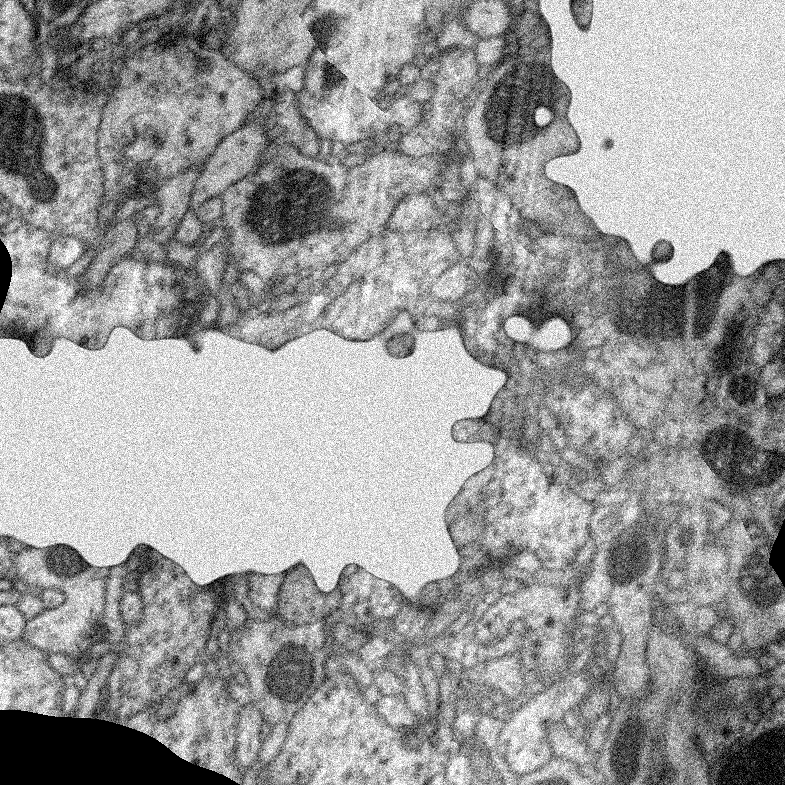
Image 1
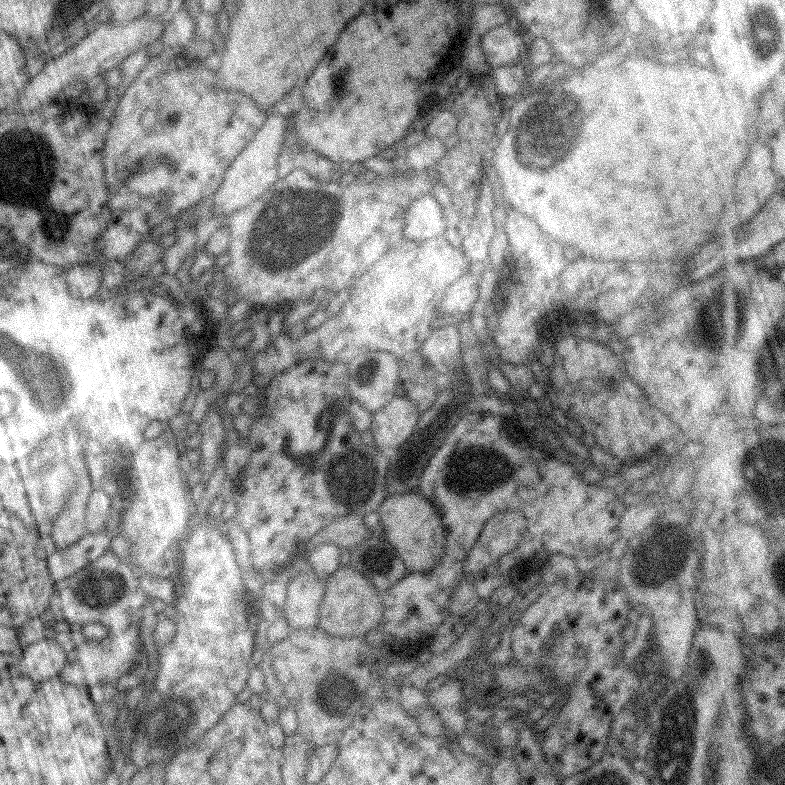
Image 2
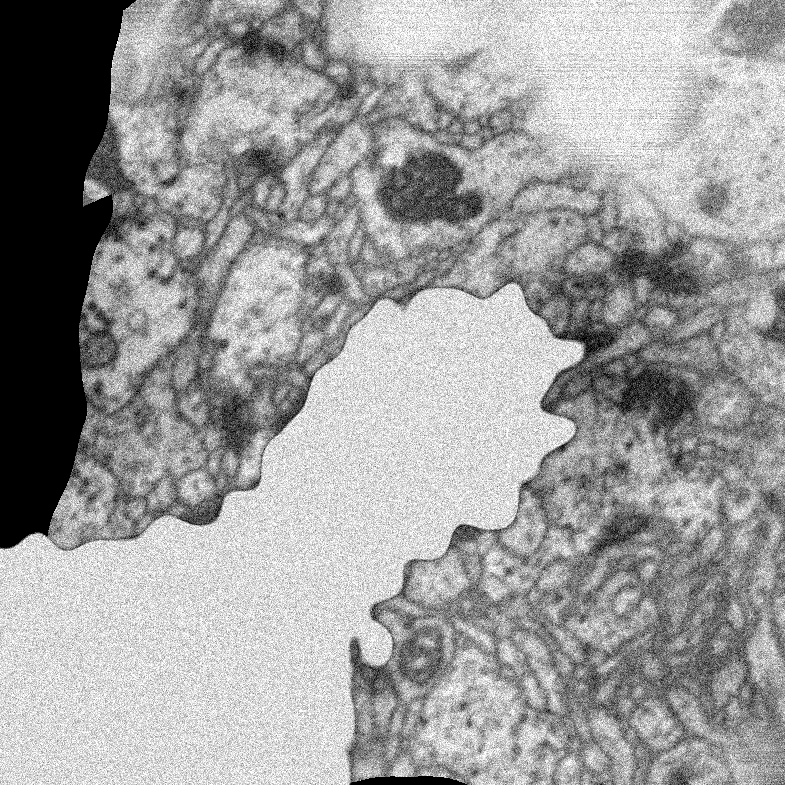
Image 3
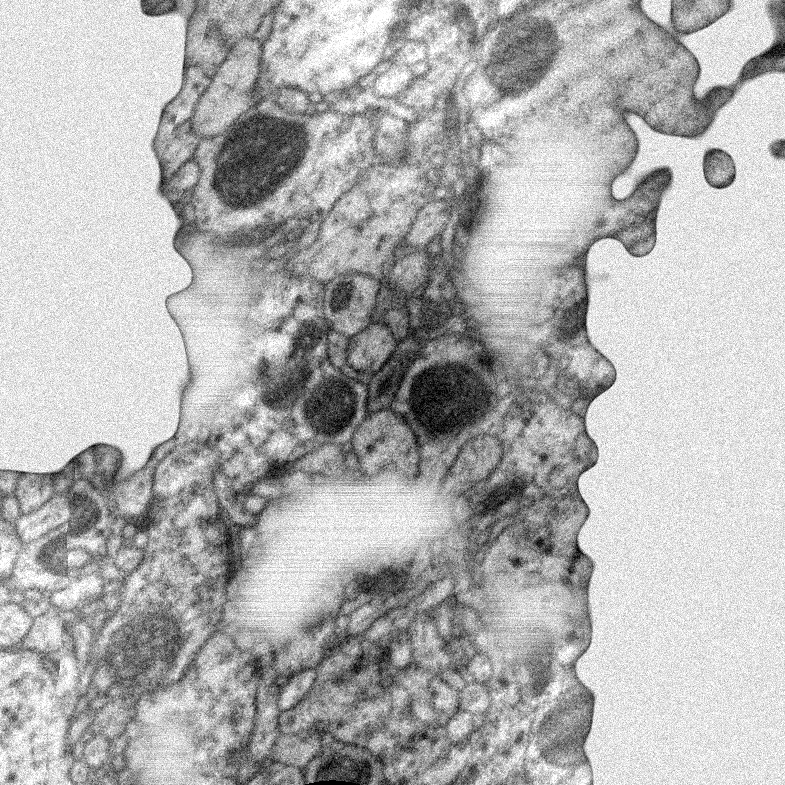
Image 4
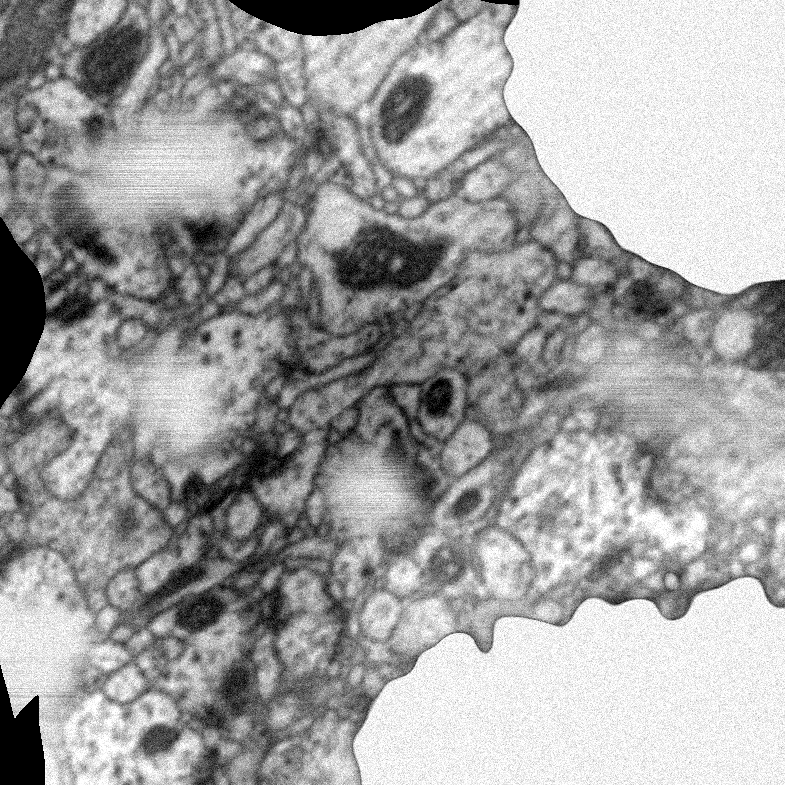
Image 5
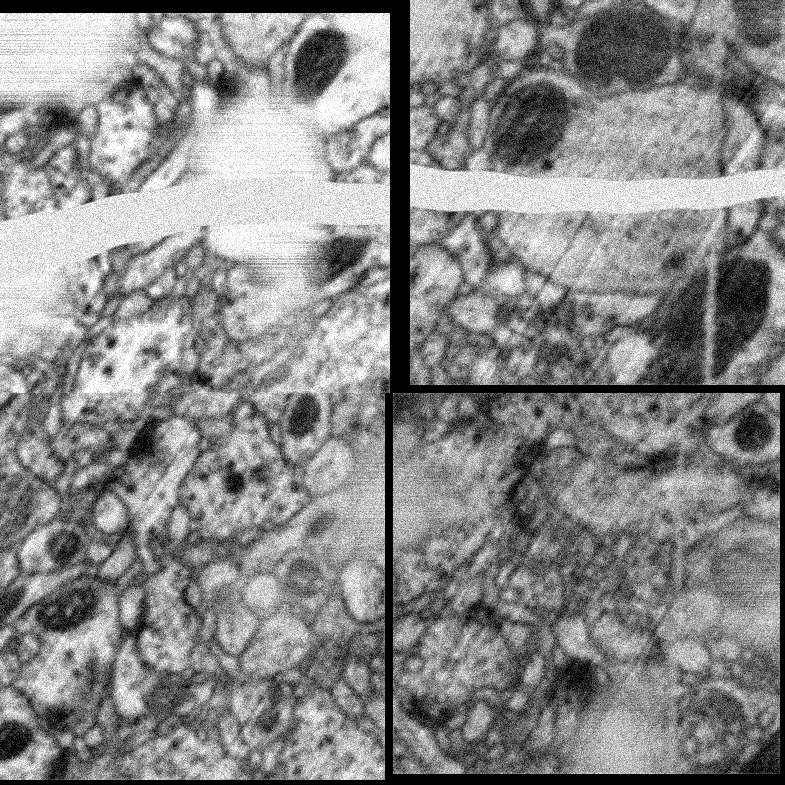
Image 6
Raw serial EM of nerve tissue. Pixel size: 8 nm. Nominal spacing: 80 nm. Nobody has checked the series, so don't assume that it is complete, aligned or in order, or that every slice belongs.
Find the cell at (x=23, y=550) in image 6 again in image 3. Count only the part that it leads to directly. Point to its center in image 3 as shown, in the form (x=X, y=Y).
(x=198, y=487)

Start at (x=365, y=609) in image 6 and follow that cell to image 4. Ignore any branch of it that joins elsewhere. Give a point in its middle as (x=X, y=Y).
(x=388, y=453)

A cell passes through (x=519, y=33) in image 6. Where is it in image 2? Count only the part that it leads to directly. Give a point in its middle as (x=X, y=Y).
(x=504, y=46)

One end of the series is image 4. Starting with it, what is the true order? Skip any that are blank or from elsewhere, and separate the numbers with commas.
4, 2, 1, 3, 5, 6

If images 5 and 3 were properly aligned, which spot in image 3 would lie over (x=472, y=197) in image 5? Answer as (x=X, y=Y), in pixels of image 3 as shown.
(x=532, y=134)

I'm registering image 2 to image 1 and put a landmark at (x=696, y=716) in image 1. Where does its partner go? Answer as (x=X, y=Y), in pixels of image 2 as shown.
(x=741, y=707)

